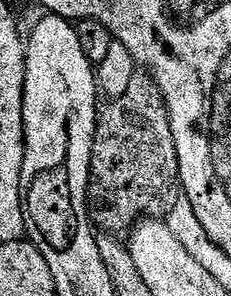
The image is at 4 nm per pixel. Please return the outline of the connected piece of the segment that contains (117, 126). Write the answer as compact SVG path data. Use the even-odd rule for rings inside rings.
M129 91L123 93L123 98L109 100L104 105L97 121L95 130L95 142L91 154L91 172L89 173L89 214L98 229L105 234L125 234L130 231L142 218L165 218L168 212L177 208L177 203L182 203L183 189L181 175L179 174L179 154L175 150L175 134L171 134L171 118L165 105L165 96L161 92L157 96L129 96Z

